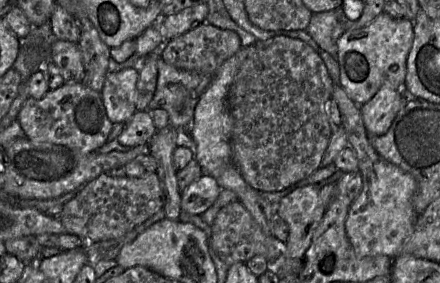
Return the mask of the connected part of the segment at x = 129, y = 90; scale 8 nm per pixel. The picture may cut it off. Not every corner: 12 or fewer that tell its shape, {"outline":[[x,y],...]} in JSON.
{"outline":[[107,72],[101,96],[109,120],[137,111],[139,72]]}

